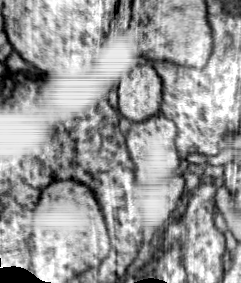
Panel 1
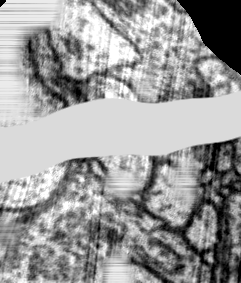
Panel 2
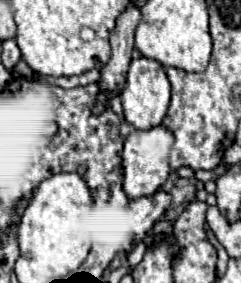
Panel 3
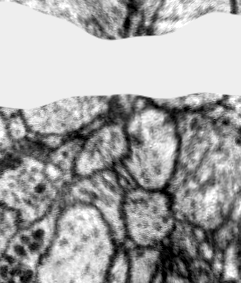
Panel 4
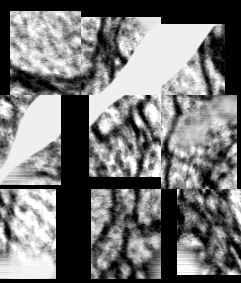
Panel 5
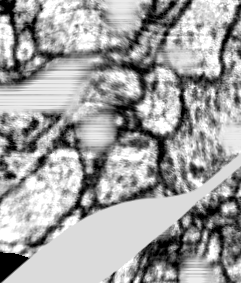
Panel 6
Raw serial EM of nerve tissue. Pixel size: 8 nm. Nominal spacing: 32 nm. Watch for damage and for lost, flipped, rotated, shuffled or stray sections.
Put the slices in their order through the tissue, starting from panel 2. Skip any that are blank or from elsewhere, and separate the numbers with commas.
2, 1, 3, 5, 4, 6

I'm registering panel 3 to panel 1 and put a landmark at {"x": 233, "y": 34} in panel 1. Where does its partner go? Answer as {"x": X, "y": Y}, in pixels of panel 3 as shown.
{"x": 230, "y": 46}

